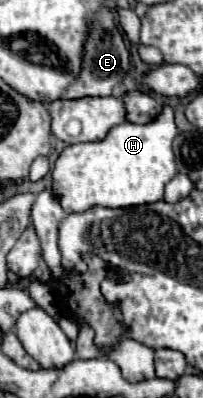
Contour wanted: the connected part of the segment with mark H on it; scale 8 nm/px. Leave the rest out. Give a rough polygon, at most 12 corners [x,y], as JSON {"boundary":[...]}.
{"boundary":[[174,110],[67,145],[51,191],[67,211],[163,199]]}

